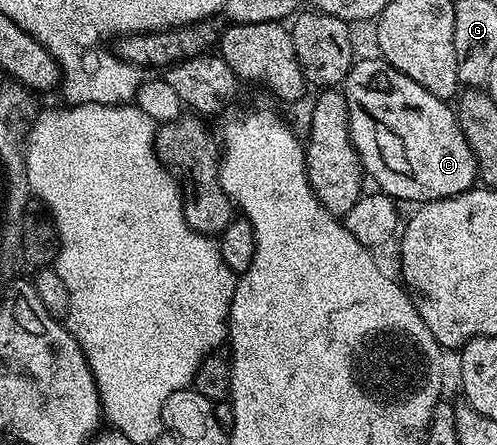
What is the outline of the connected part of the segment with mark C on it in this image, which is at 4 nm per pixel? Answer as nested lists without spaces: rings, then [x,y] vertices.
[[[356,59],[341,88],[343,95],[347,97],[351,141],[360,162],[363,163],[364,173],[370,179],[371,176],[375,179],[374,187],[396,202],[449,200],[476,187],[479,171],[475,165],[473,150],[469,150],[465,134],[461,134],[461,126],[455,117],[454,107],[448,101],[429,94],[425,86],[417,86],[413,78],[405,78],[405,74],[401,74],[401,70],[394,68],[387,60],[374,59]]]

